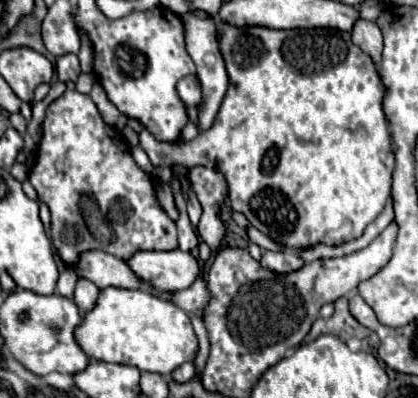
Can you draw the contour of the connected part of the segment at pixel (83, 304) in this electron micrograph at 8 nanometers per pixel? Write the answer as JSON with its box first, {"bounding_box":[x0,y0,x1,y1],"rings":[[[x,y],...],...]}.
{"bounding_box":[74,278,98,312],"rings":[[[78,278],[76,282],[76,290],[74,290],[74,302],[78,306],[78,310],[82,312],[88,312],[90,308],[94,308],[94,302],[96,302],[96,296],[98,296],[98,286],[92,284],[90,280],[86,278]]]}

